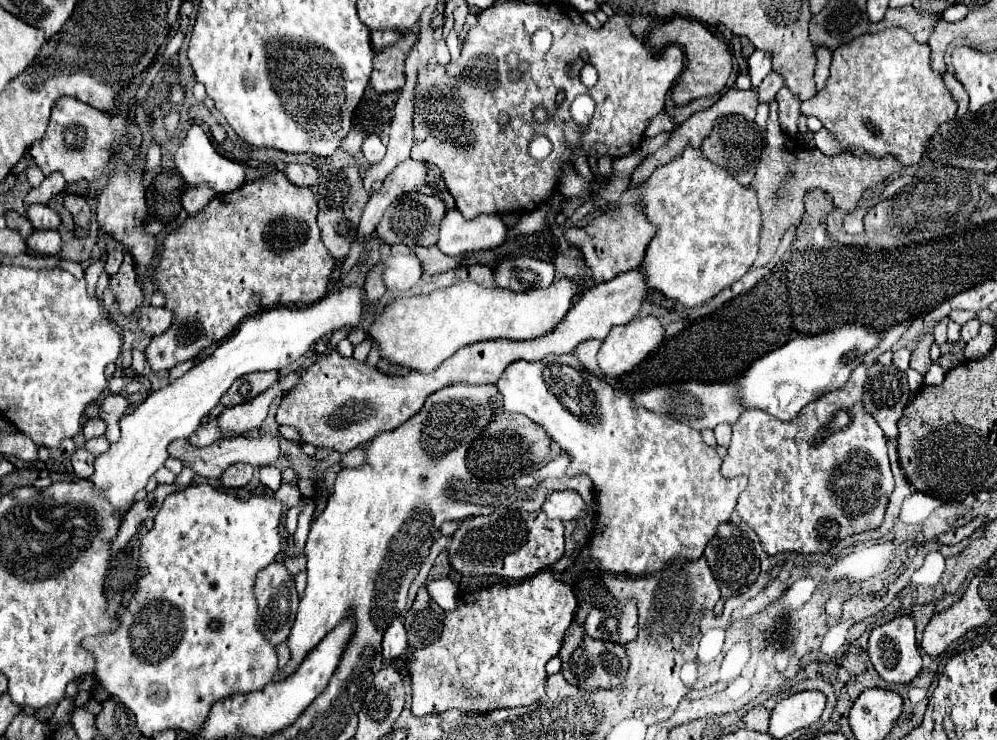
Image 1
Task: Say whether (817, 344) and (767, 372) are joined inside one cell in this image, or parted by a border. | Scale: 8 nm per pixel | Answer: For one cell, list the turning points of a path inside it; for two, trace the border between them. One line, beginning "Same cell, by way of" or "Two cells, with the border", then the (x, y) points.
Same cell, by way of (770, 375)

